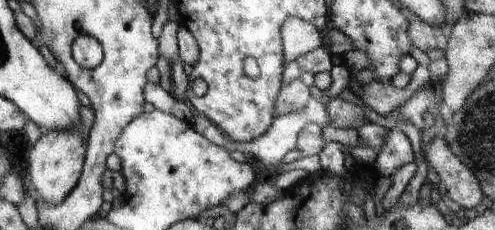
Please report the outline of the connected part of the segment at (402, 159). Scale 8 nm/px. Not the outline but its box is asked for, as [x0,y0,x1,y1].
[375,125,415,176]

